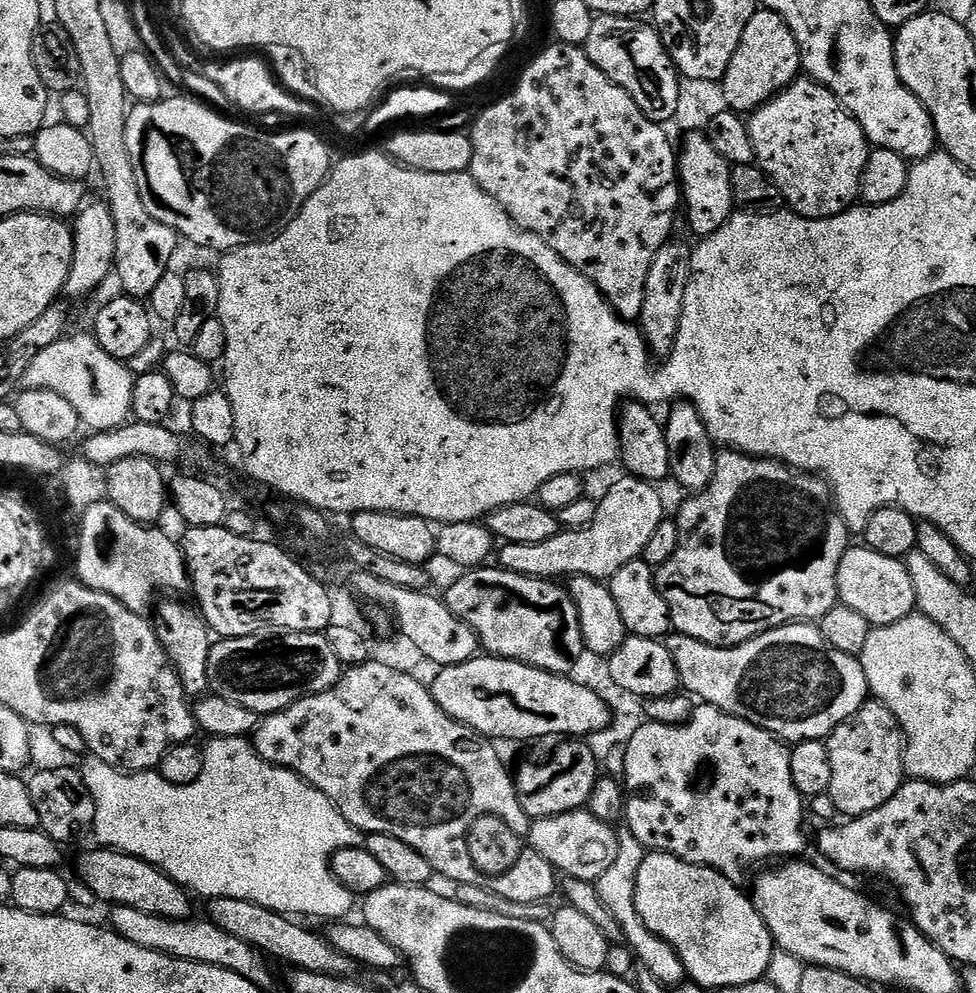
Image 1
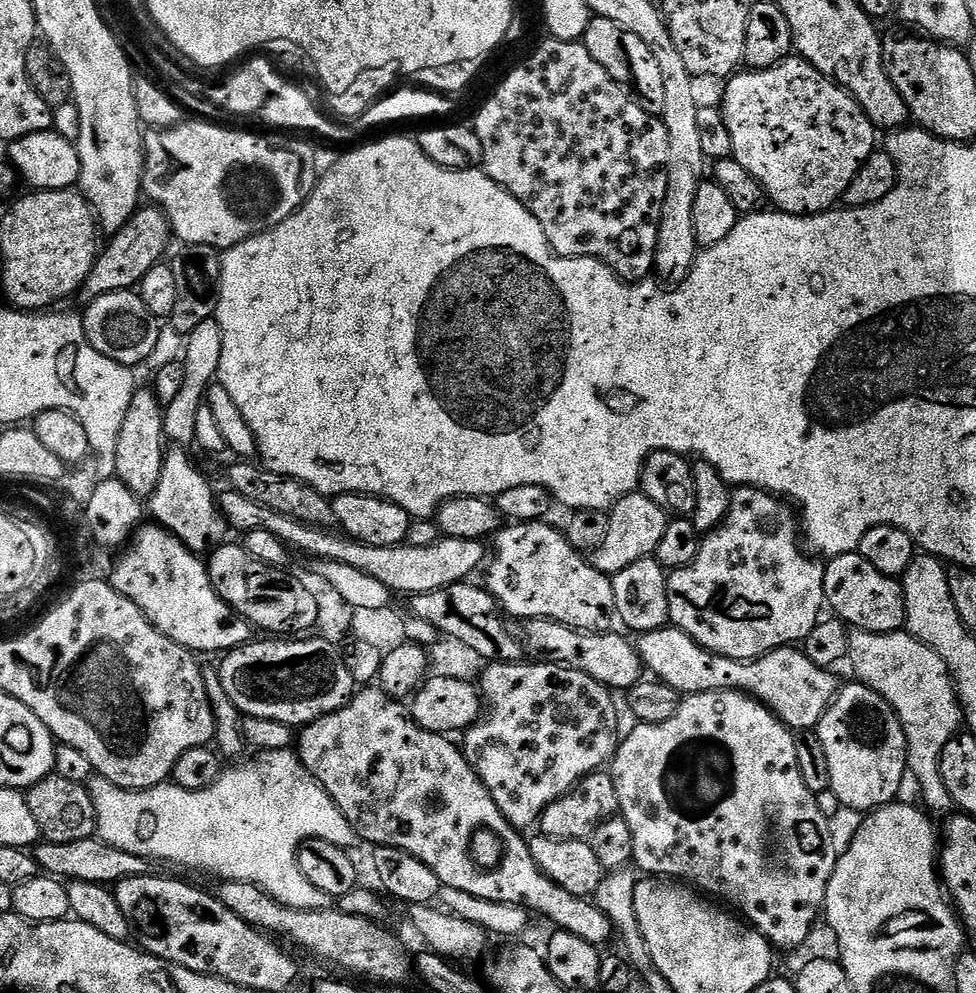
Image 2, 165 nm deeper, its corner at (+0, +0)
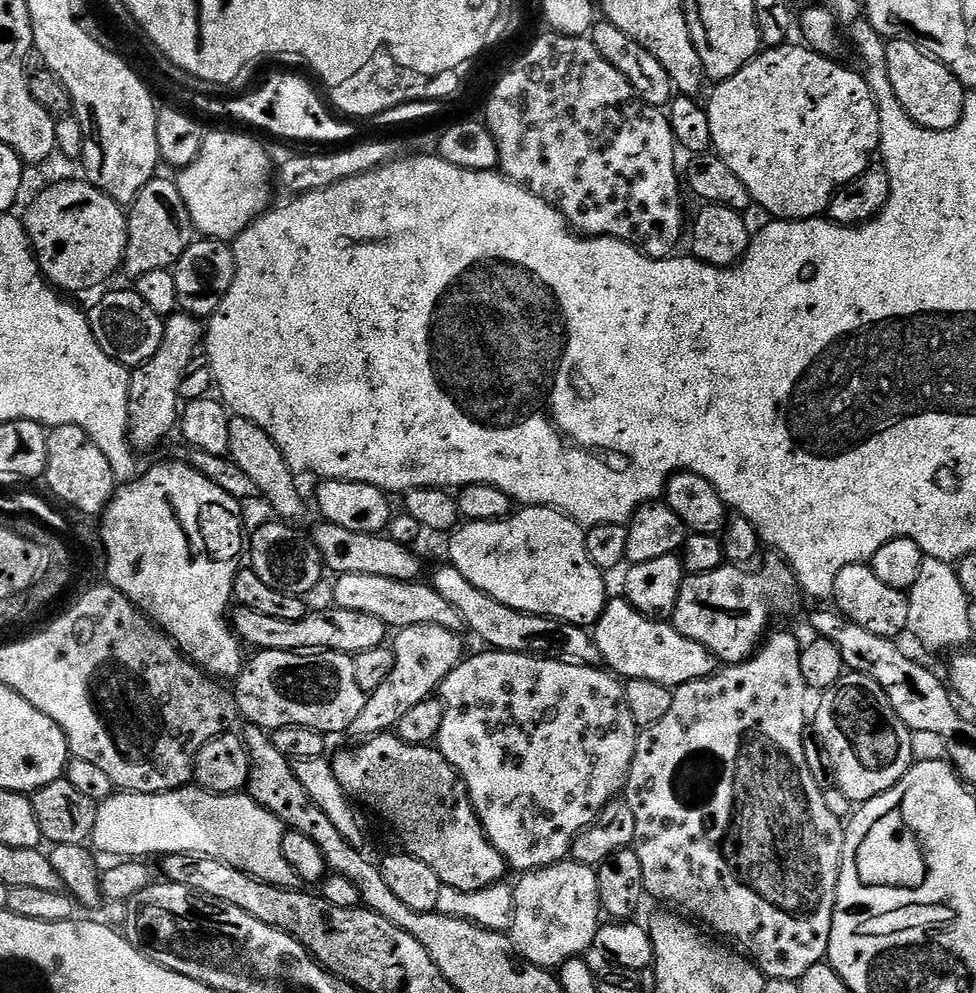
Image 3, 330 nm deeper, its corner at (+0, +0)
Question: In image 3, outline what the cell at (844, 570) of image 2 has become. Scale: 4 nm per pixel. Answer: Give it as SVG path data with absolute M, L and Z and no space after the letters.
M851 564L838 570L834 578L832 600L840 615L850 624L862 626L862 630L870 630L870 634L878 634L887 640L896 640L908 632L908 592L899 592L894 590L894 586L886 586L886 582L881 582L878 574L874 574L874 570L868 564Z

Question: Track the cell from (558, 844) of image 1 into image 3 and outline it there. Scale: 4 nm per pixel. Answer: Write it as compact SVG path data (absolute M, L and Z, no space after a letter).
M574 859L559 860L557 864L551 864L545 868L539 868L533 872L523 873L519 877L520 881L515 881L512 893L514 894L514 910L512 911L512 926L510 935L514 946L522 955L530 962L534 962L539 968L546 968L549 970L559 969L560 965L565 964L567 960L574 960L585 955L584 951L589 947L590 949L596 943L596 932L600 929L602 923L602 909L600 906L600 895L598 894L598 878L596 877L596 868L586 866L582 862Z

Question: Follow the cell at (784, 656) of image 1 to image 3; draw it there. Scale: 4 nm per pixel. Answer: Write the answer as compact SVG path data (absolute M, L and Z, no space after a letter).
M623 598L609 599L608 604L604 607L604 613L600 615L594 625L594 642L600 651L601 661L617 677L623 678L625 681L649 680L675 690L681 684L712 676L718 670L716 656L710 650L706 650L706 646L678 634L678 630L663 619L643 616L630 601Z

